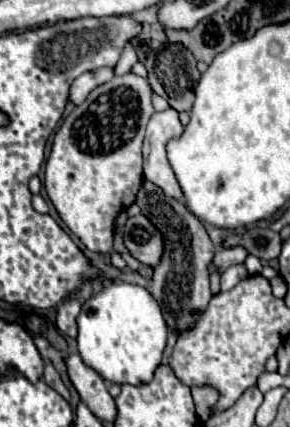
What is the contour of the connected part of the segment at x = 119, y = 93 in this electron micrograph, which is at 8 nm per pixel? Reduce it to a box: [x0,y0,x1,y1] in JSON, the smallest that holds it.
[44,74,154,254]

